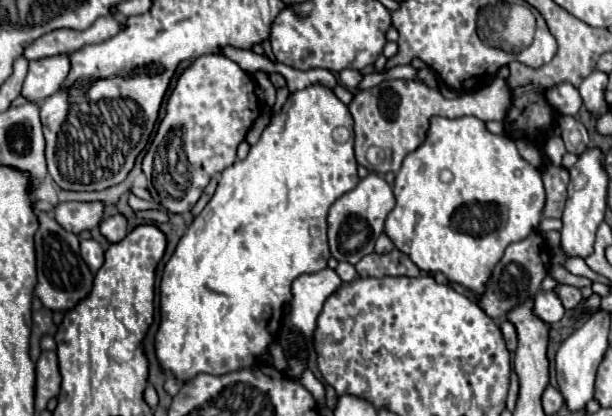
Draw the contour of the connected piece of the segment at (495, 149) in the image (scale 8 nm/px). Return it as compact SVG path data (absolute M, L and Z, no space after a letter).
M433 117L427 141L403 159L395 175L393 193L397 205L387 215L385 233L395 243L395 249L405 253L421 271L443 273L449 281L463 285L475 295L485 293L493 267L501 261L505 247L537 229L545 205L539 171L519 155L511 139L491 135L477 117Z

